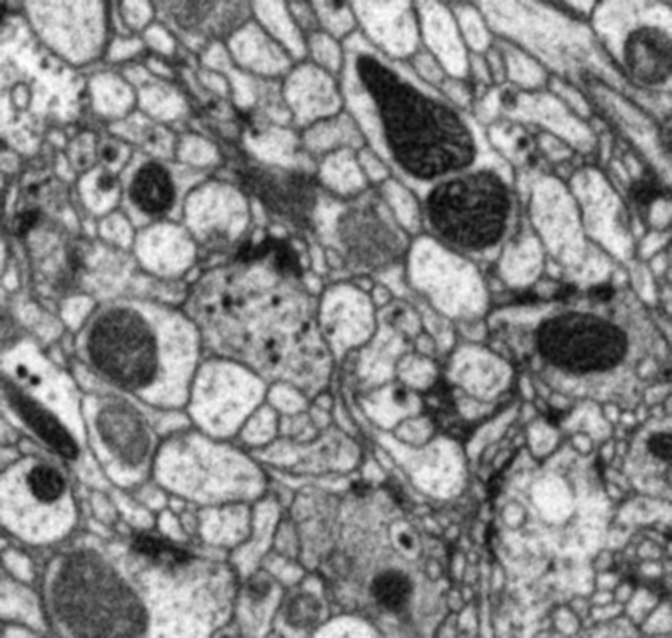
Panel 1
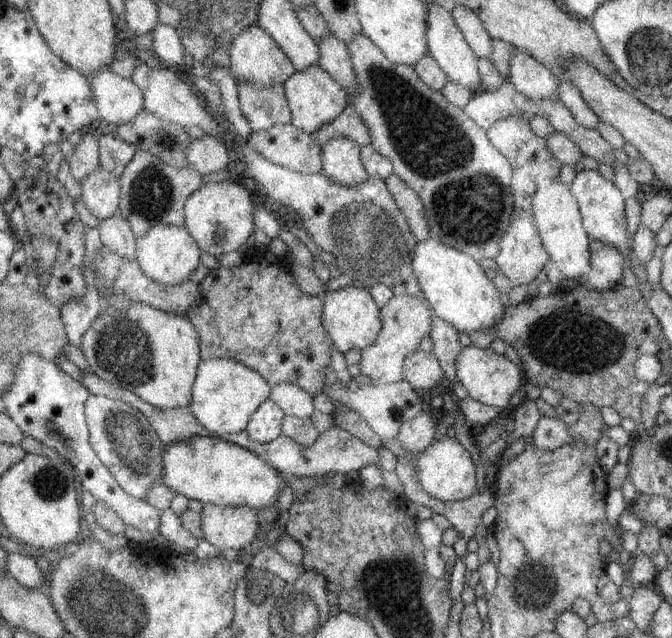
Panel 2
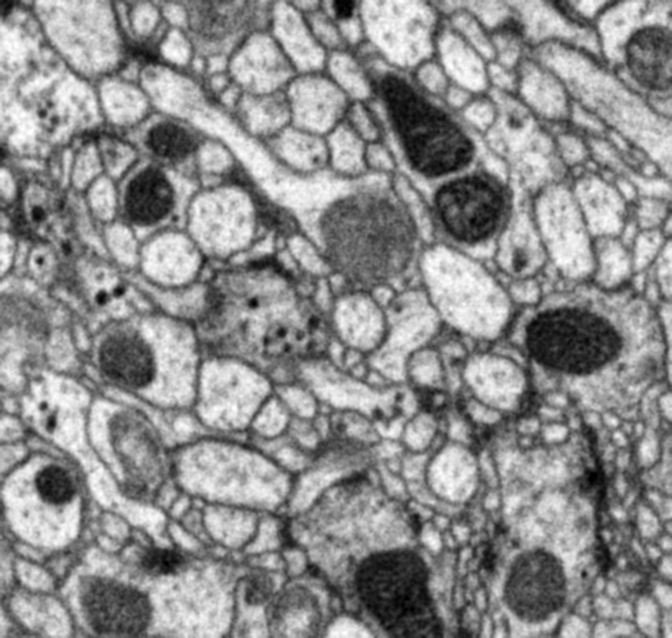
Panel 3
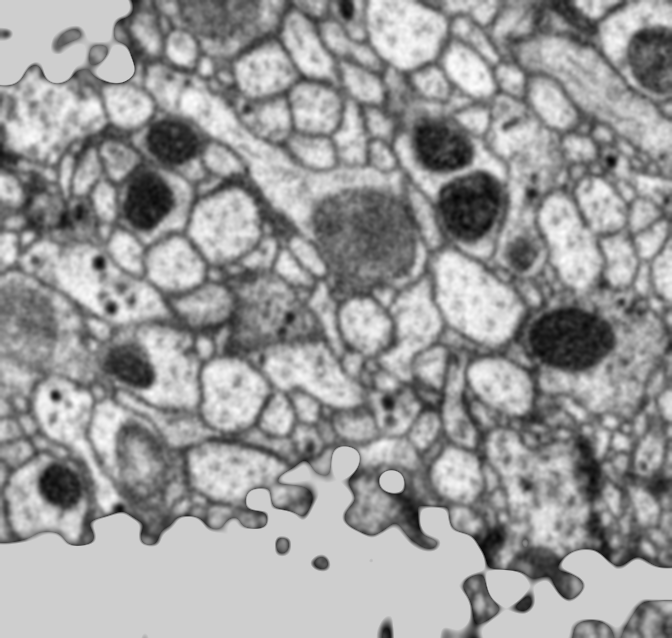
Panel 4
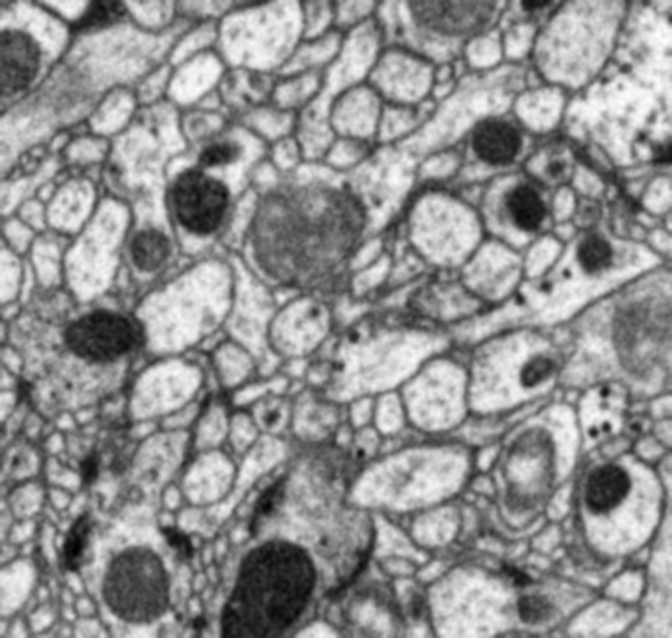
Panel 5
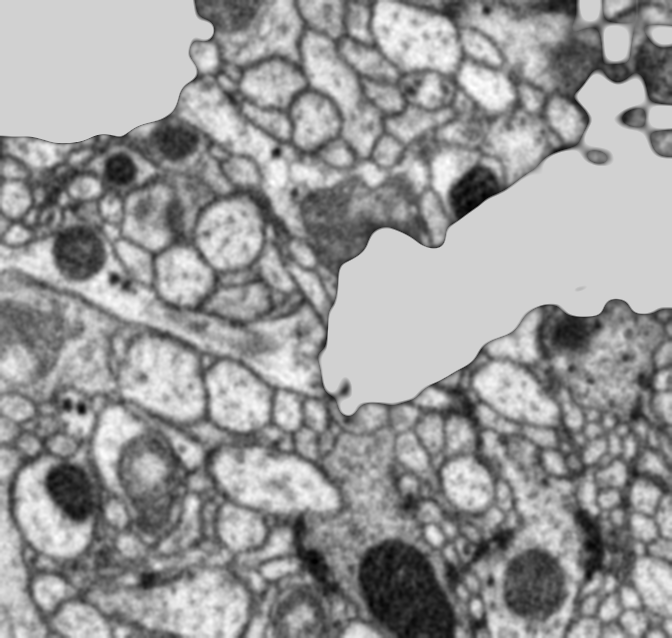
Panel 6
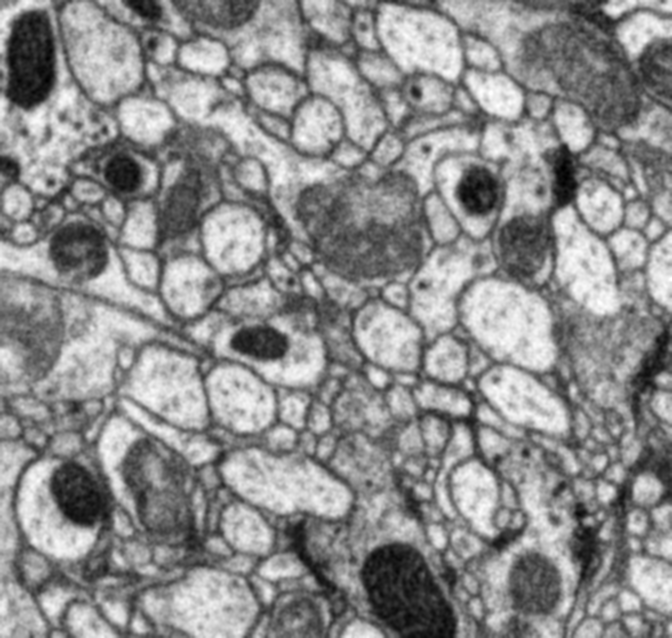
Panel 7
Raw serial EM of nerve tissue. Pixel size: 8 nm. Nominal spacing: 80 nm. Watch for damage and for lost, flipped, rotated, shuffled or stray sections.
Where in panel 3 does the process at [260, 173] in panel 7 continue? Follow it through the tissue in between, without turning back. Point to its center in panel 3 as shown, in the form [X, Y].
[212, 158]

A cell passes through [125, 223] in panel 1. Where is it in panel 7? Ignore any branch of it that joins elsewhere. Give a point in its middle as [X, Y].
[143, 269]

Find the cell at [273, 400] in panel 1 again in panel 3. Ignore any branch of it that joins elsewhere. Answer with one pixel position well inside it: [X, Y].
[301, 404]

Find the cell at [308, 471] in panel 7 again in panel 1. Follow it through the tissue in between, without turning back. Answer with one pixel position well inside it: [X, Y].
[189, 466]

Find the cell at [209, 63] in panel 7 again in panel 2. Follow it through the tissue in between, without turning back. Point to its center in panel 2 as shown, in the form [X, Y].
[166, 46]

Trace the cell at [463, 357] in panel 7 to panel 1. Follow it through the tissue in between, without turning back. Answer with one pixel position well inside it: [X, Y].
[419, 373]

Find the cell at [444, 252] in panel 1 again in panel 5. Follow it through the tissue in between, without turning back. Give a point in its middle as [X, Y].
[176, 316]

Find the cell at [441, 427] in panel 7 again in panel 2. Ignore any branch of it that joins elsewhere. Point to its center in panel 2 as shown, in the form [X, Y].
[416, 436]

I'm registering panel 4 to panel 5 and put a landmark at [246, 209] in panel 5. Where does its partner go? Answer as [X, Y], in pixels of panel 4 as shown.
[425, 209]

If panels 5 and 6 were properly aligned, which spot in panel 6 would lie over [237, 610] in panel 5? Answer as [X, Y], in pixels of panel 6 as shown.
[434, 610]

